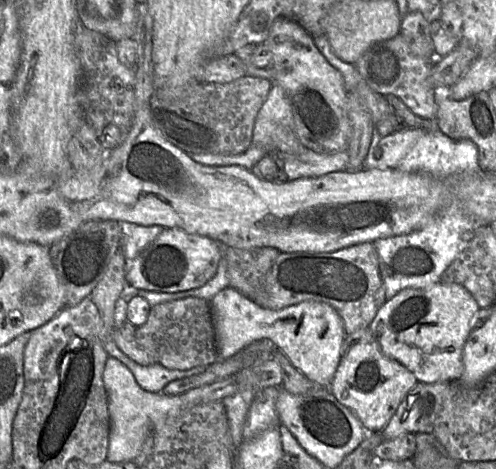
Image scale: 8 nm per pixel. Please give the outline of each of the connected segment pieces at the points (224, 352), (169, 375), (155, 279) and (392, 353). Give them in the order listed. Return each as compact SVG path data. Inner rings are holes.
M226 287L210 301L218 359L228 359L250 343L270 340L307 378L329 387L341 359L346 337L342 318L330 305L303 301L281 310L264 308L236 289Z
M124 352L122 356L114 358L121 361L131 371L144 391L151 393L162 393L168 383L202 373L207 368L207 366L197 366L189 370L175 370L164 367L160 363L143 366L129 358Z
M177 228L165 229L136 258L125 266L129 287L157 292L180 292L206 284L216 273L223 248L213 239Z
M437 283L423 289L407 288L388 300L369 325L381 351L411 371L418 382L459 382L464 372L463 349L472 332L472 320L480 309L471 293L456 283Z

